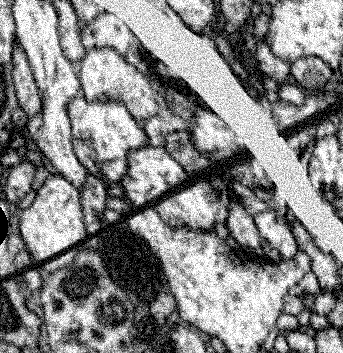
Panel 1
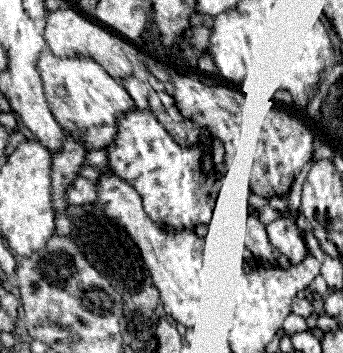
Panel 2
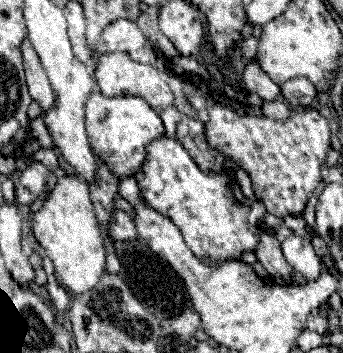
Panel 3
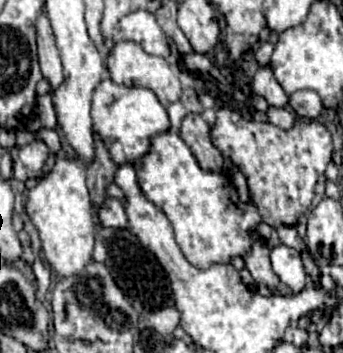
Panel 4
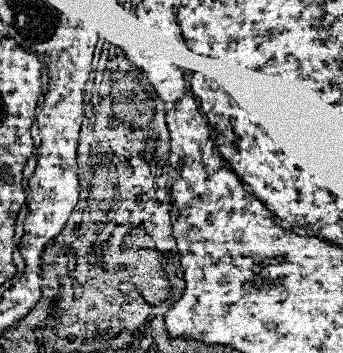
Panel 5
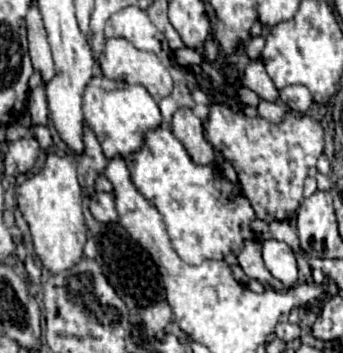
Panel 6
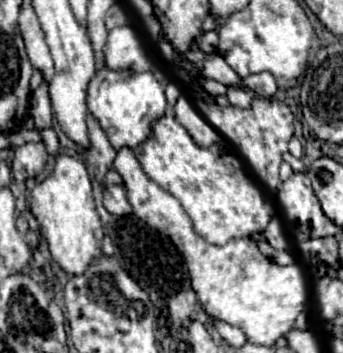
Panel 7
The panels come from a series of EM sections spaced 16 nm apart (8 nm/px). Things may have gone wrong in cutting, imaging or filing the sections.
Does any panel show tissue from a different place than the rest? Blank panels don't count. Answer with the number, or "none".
5

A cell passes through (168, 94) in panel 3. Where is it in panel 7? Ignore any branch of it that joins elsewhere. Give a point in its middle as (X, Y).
(125, 50)

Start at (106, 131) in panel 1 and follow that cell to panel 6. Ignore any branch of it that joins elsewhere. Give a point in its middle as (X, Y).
(120, 114)

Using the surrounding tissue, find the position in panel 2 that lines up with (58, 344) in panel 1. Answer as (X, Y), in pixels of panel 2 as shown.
(35, 325)

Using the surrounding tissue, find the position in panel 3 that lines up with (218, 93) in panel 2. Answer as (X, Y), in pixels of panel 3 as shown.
(248, 123)

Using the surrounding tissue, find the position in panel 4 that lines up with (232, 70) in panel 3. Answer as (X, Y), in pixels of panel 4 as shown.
(244, 73)

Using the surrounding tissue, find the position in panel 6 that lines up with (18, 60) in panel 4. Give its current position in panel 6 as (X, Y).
(9, 55)

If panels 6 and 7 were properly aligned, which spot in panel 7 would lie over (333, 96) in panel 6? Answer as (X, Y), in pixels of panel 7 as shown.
(300, 78)

